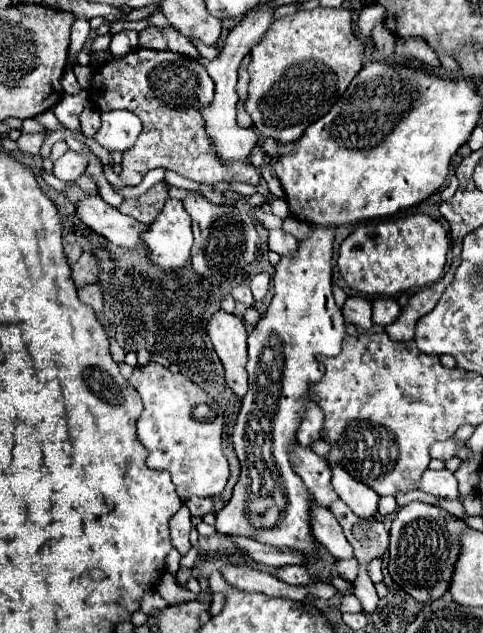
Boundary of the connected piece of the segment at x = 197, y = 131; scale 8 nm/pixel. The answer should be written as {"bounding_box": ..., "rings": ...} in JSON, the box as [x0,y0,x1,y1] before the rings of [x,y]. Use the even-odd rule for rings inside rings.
{"bounding_box":[89,47,261,185],"rings":[[[137,47],[123,57],[109,53],[109,59],[93,75],[89,95],[101,113],[109,109],[127,109],[143,121],[139,139],[129,151],[123,153],[121,179],[127,185],[139,185],[145,173],[157,167],[175,171],[205,185],[219,181],[241,181],[249,185],[259,183],[261,175],[249,161],[223,165],[211,149],[205,123],[199,115],[199,109],[213,99],[213,79],[209,79],[203,63],[173,51],[153,51],[145,47]]]}

